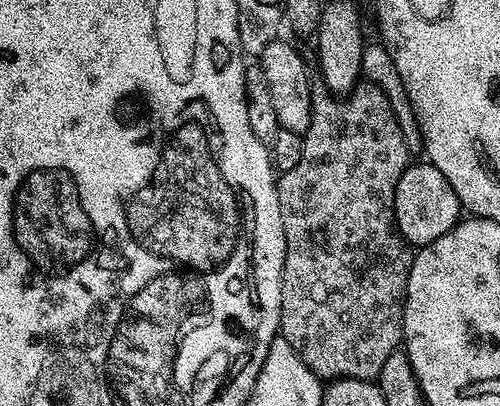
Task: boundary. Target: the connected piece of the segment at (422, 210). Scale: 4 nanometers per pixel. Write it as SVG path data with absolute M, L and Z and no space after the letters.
M429 161L422 162L412 162L405 173L401 173L395 194L395 227L399 236L415 249L437 241L437 237L449 233L461 219L459 198L453 193L453 185L445 181L445 173Z

